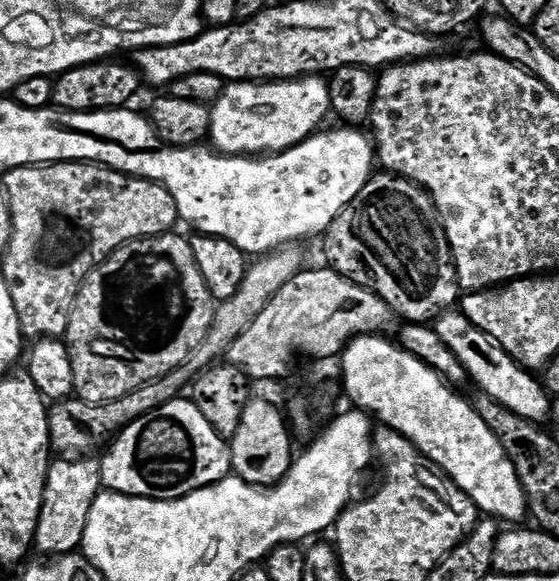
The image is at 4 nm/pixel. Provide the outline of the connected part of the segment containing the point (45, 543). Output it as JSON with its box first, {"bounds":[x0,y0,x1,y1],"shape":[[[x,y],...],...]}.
{"bounds":[33,455,102,559],"shape":[[[77,455],[72,459],[54,460],[49,467],[47,487],[43,491],[43,507],[39,511],[39,527],[33,544],[36,552],[46,553],[52,559],[58,555],[81,549],[81,540],[87,531],[87,515],[97,494],[102,492],[101,462],[93,455]]]}

